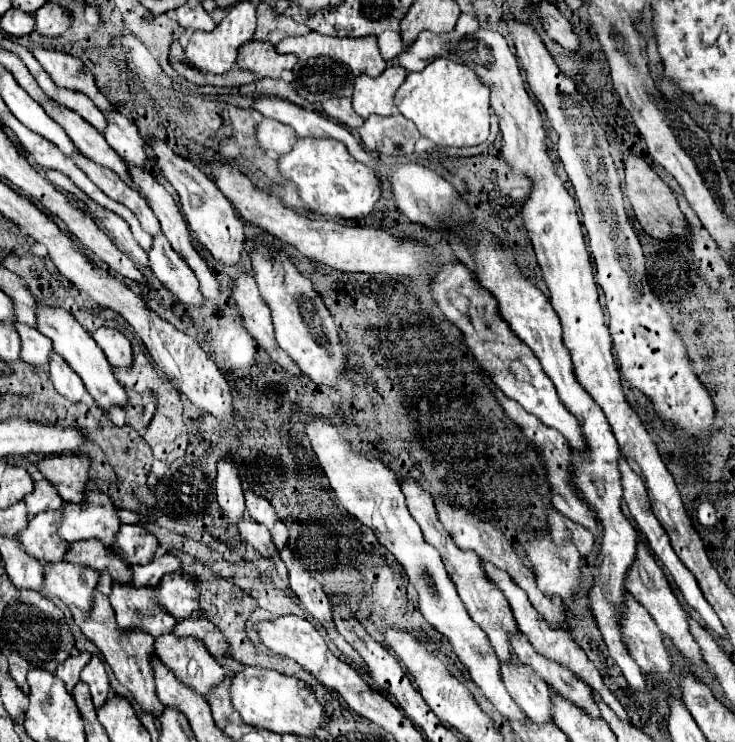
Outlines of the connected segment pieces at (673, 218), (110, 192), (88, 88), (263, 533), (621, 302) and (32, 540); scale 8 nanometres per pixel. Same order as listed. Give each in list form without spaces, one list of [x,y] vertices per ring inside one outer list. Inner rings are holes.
[[[626,156],[624,160],[624,172],[626,172],[626,196],[630,200],[632,212],[636,216],[636,220],[640,222],[640,226],[658,240],[668,240],[672,234],[676,236],[686,236],[688,234],[688,224],[684,214],[678,208],[676,196],[672,194],[672,190],[652,172],[652,168],[644,162],[644,158],[640,156]]]
[[[80,156],[80,158],[76,160],[76,166],[78,166],[108,198],[112,198],[112,200],[116,200],[116,202],[122,202],[126,208],[130,208],[130,210],[136,214],[136,218],[140,220],[144,232],[148,232],[150,236],[162,234],[162,232],[160,232],[160,222],[158,222],[158,218],[154,216],[154,212],[150,210],[150,206],[146,204],[146,200],[144,200],[138,192],[134,192],[132,188],[128,188],[114,172],[110,172],[110,170],[104,168],[104,166],[94,164],[92,160],[88,160],[88,158],[84,158],[84,156]]]
[[[34,48],[32,54],[40,62],[40,66],[50,74],[50,78],[56,86],[88,94],[88,98],[96,106],[100,106],[102,112],[114,110],[110,106],[110,102],[98,92],[90,72],[84,68],[80,58],[64,54],[64,52],[56,52],[56,50],[44,50],[44,48]]]
[[[244,518],[238,526],[240,530],[240,536],[242,536],[242,542],[250,544],[256,552],[260,552],[264,558],[272,558],[272,554],[276,552],[274,544],[272,544],[272,538],[270,538],[270,532],[256,524],[252,518]]]
[[[508,22],[508,28],[514,36],[516,54],[526,70],[528,86],[544,106],[552,128],[560,136],[558,154],[580,204],[590,254],[596,262],[596,280],[606,296],[606,310],[610,316],[608,328],[614,352],[620,360],[620,372],[632,386],[650,396],[656,412],[664,420],[682,426],[692,436],[706,438],[706,432],[714,422],[714,404],[694,376],[682,340],[676,336],[670,324],[668,312],[648,286],[644,252],[624,210],[620,178],[608,152],[606,134],[600,128],[590,104],[578,94],[576,84],[558,70],[536,30],[518,22]]]
[[[60,510],[40,512],[34,518],[30,518],[28,526],[16,536],[16,540],[30,556],[36,556],[36,560],[56,564],[64,558],[64,552],[68,548],[68,542],[60,540],[56,534],[58,524]]]

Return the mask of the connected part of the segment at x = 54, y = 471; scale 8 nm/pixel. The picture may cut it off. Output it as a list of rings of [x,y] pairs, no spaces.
[[[82,454],[48,456],[34,464],[44,478],[58,490],[64,502],[80,502],[84,498],[84,486],[88,482],[88,458]]]

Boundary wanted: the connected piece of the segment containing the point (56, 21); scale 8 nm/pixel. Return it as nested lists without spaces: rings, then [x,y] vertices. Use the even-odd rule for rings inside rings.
[[[44,4],[38,12],[34,12],[34,20],[36,32],[46,38],[60,36],[72,24],[70,16],[56,4]]]

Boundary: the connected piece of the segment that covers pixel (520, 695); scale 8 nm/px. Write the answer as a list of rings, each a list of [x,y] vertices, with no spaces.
[[[520,662],[502,664],[502,680],[512,700],[536,724],[552,722],[552,700],[548,686]]]

